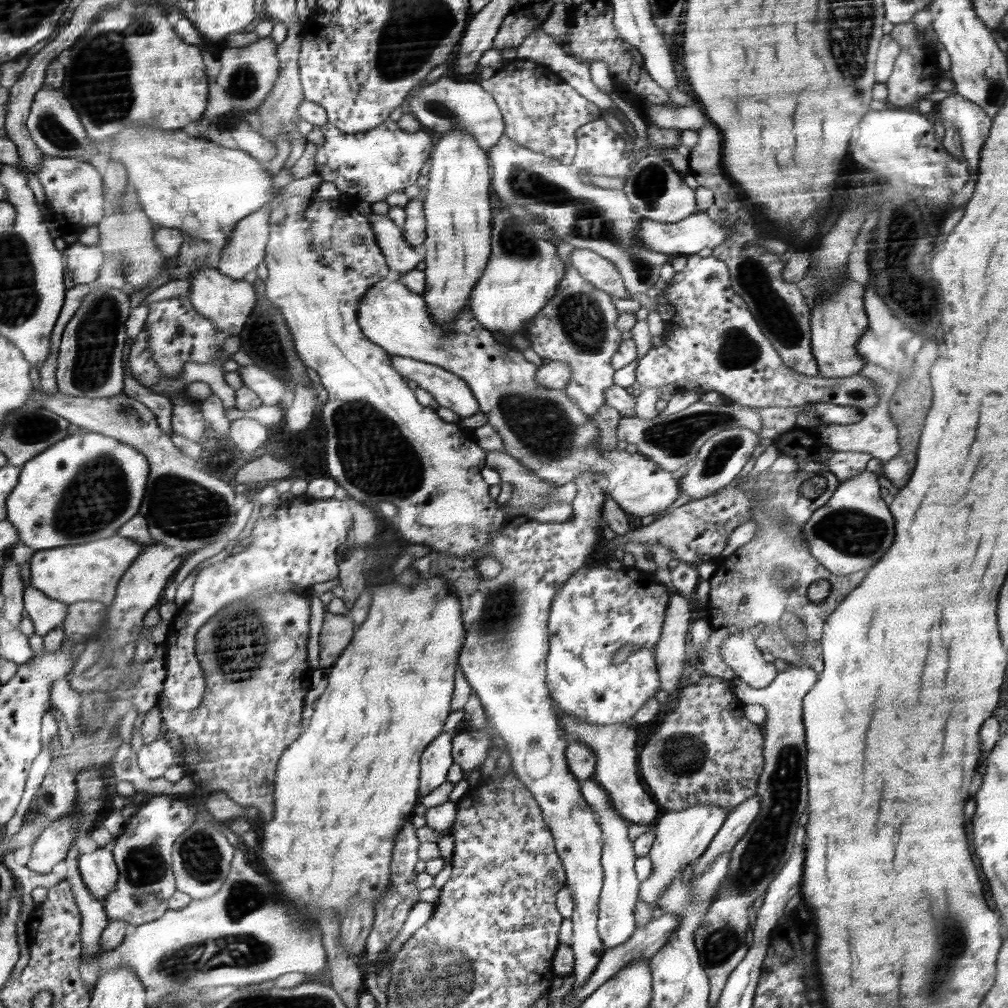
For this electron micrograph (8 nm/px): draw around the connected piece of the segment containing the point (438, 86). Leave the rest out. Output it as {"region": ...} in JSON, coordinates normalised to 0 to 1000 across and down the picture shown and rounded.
{"region":[[[446,71],[424,85],[411,87],[400,106],[401,110],[408,112],[416,120],[419,127],[438,133],[458,128],[470,134],[475,145],[481,149],[492,146],[497,140],[498,133],[501,133],[500,115],[489,94],[478,87],[477,83],[451,80]]]}

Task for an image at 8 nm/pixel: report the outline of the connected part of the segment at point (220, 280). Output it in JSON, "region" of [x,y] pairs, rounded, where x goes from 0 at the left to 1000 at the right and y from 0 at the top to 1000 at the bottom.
{"region":[[[200,265],[188,277],[191,281],[188,295],[194,307],[210,316],[221,333],[238,331],[251,310],[252,303],[255,302],[252,284],[242,277],[232,277],[214,265]]]}

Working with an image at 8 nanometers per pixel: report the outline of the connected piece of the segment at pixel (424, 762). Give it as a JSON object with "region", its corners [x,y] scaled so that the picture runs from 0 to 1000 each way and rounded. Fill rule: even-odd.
{"region":[[[450,725],[435,729],[418,750],[418,787],[423,790],[431,782],[442,775],[445,762],[449,758],[447,749]]]}

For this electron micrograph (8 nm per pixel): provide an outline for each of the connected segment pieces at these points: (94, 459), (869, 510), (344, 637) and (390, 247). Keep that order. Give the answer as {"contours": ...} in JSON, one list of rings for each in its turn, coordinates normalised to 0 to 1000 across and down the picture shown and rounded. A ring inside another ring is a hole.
{"contours":[[[[99,429],[73,431],[23,464],[21,480],[9,495],[8,516],[20,526],[21,537],[35,549],[109,534],[115,532],[123,520],[140,510],[149,469],[148,454],[137,444]]],[[[853,467],[849,473],[828,481],[820,500],[815,502],[796,527],[805,550],[812,559],[831,571],[863,565],[879,549],[887,536],[888,515],[876,496],[871,468]]],[[[322,607],[321,620],[316,634],[316,661],[318,664],[328,662],[347,639],[351,629],[349,619],[344,609],[327,609]]],[[[368,210],[365,216],[373,232],[373,241],[379,252],[383,253],[386,268],[403,272],[413,267],[418,256],[411,245],[401,238],[400,226],[395,226],[383,212]]]]}

